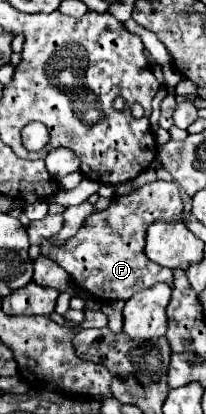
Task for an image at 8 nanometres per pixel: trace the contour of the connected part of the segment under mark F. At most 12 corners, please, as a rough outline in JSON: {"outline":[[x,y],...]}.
{"outline":[[175,181],[113,197],[45,257],[99,301],[127,301],[173,271],[143,253],[183,211]]}

